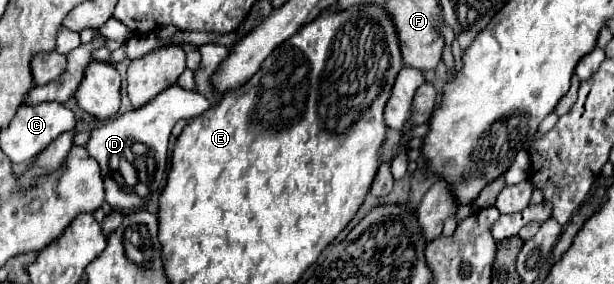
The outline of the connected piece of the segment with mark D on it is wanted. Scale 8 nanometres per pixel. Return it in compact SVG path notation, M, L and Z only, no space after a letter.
M178 83L158 93L144 107L126 111L104 125L96 127L86 145L88 153L98 161L106 183L106 201L116 209L138 209L164 185L168 165L168 139L178 119L202 115L210 101L198 91L188 91Z

